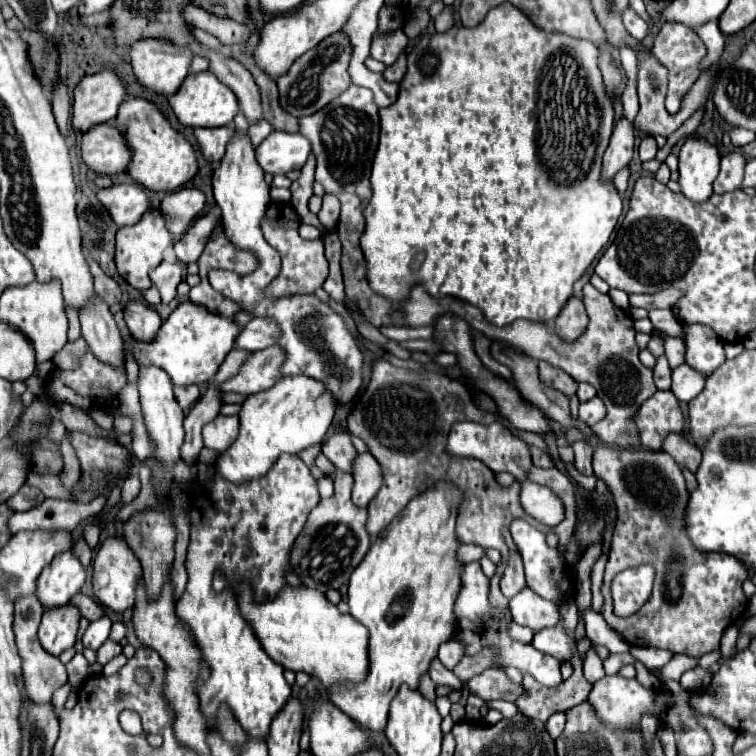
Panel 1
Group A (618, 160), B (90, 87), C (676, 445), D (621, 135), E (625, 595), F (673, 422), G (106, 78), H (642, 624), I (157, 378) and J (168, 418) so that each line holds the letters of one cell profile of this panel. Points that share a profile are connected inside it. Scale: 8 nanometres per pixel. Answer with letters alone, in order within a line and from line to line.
A D
B G
C
E
F
H
I J

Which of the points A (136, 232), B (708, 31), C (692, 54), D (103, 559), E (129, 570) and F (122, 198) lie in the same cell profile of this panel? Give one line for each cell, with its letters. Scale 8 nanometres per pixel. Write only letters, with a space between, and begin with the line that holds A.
A
B
C
D E
F

